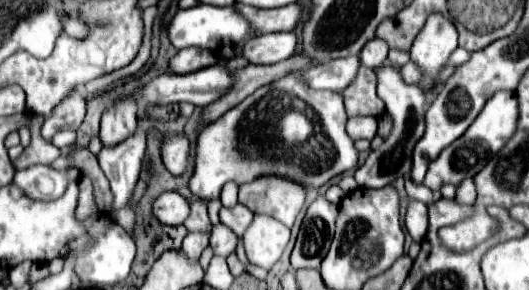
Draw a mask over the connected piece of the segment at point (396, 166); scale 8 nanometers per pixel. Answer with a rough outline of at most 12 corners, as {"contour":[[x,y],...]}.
{"contour":[[383,64],[377,94],[393,132],[355,170],[361,188],[409,176],[425,128],[425,92]]}

